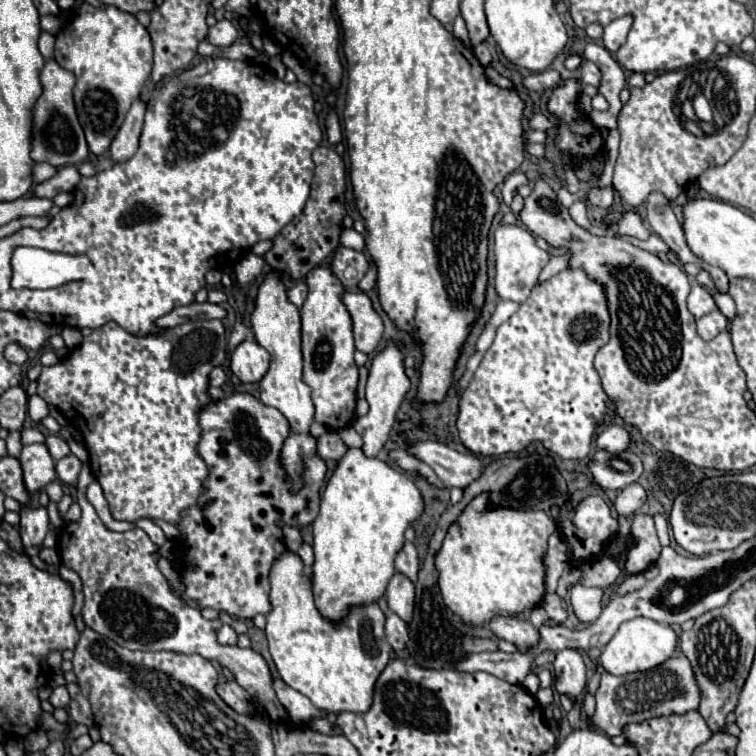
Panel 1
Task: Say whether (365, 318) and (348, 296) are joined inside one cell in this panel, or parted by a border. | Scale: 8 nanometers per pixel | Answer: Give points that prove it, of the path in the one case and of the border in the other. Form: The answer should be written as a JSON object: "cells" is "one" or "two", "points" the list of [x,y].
{"cells":"one","points":[[352,309]]}

